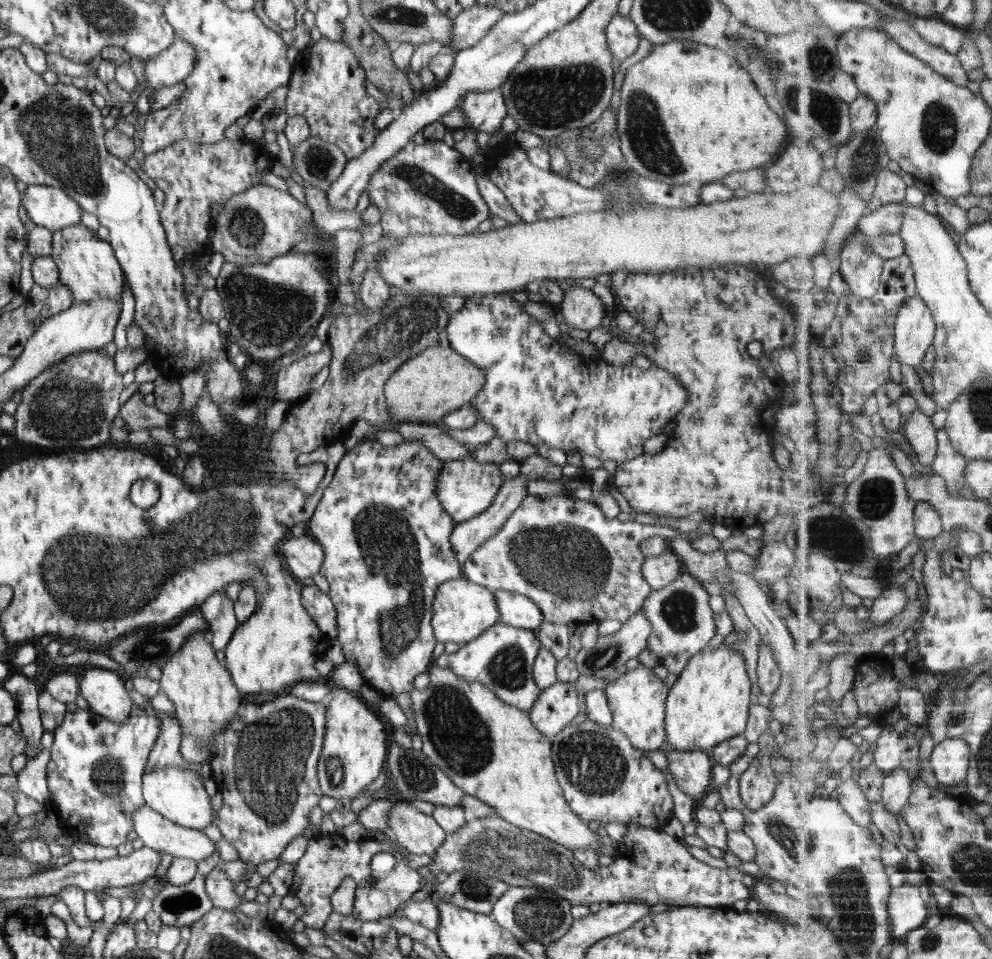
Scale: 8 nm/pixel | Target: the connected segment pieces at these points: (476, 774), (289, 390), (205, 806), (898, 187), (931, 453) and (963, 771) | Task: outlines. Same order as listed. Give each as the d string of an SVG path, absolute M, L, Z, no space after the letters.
M432 663L428 675L430 684L424 690L411 690L411 703L423 747L422 751L452 779L466 794L482 800L492 807L503 820L572 850L597 850L600 836L578 818L568 806L563 790L556 778L551 757L552 739L544 736L532 724L529 711L520 710L502 702L492 690L478 682L468 683L450 669Z
M323 345L321 352L304 355L281 368L277 373L276 398L280 401L298 401L305 397L310 389L312 376L318 374L331 361L331 347Z
M146 764L145 771L141 776L145 804L152 811L162 814L162 816L180 826L199 831L212 824L212 820L214 820L210 797L202 783L202 779L192 770L177 766L149 769L148 764Z
M888 167L879 176L878 189L874 201L869 204L872 211L884 208L886 204L903 203L908 198L908 182Z
M917 408L909 414L905 424L905 432L914 450L920 457L920 462L929 472L939 455L939 427L934 416L928 416L922 408Z
M948 738L938 743L930 761L940 783L951 787L967 781L973 753L972 743L965 738Z

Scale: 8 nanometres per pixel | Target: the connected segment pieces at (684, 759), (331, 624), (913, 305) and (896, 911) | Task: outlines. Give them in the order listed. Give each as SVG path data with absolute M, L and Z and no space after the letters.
M667 745L669 762L667 772L675 779L679 789L693 798L701 799L713 787L711 755L703 750L676 750Z
M316 585L304 586L301 592L302 607L318 628L328 637L336 637L336 609L328 594L321 592Z
M922 295L914 296L906 301L898 315L897 356L901 363L914 367L921 378L923 389L929 397L933 392L934 380L930 368L926 368L924 364L930 356L933 356L938 329L939 324L934 311Z
M904 884L893 892L891 898L893 932L896 936L908 936L913 930L930 923L930 907L920 886Z

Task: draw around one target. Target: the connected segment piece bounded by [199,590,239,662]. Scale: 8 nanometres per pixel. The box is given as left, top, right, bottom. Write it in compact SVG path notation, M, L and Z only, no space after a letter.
M220 590L214 592L199 610L210 625L210 643L220 662L224 660L224 648L239 624L235 618L234 604L225 590Z

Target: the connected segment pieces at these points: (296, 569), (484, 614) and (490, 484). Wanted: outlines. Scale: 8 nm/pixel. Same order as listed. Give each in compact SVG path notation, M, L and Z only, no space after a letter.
M309 535L300 538L289 536L280 544L280 556L290 575L302 581L320 574L324 549Z
M461 576L448 580L448 582L442 582L437 587L438 590L434 596L434 602L432 602L434 616L431 619L437 642L456 642L461 646L478 637L483 630L495 622L500 621L494 592L486 589L485 586L470 582Z
M473 456L442 463L435 482L435 493L442 508L453 518L454 523L473 519L477 514L484 512L491 506L493 498L504 484L498 464L481 463Z

